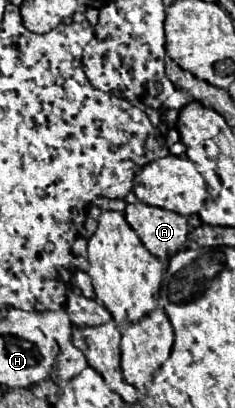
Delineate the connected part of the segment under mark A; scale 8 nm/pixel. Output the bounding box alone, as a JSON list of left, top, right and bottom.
[125,202,193,260]

